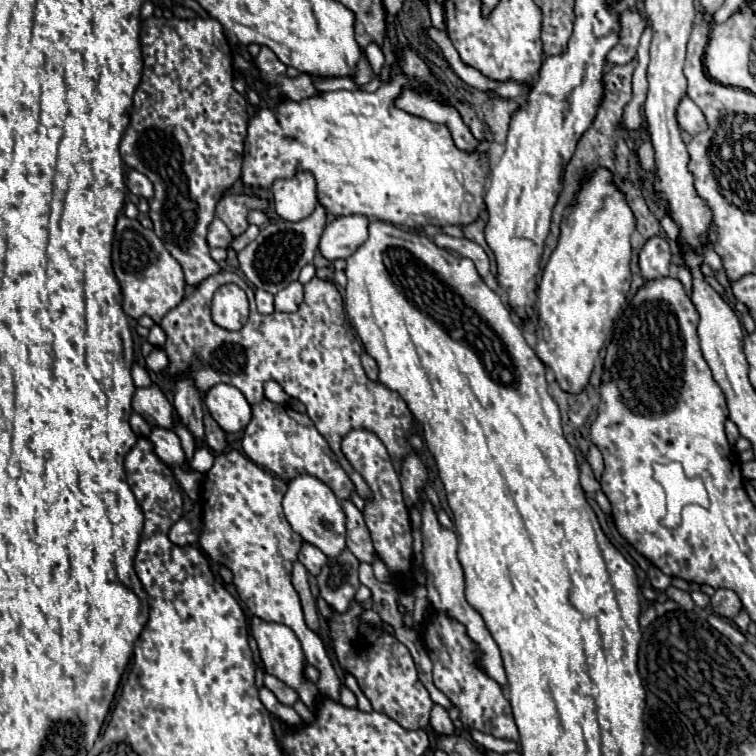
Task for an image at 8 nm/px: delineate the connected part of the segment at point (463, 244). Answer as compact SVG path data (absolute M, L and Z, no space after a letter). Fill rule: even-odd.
M448 234L434 236L434 242L440 248L446 248L450 252L456 252L456 254L464 256L464 258L470 258L474 262L480 278L486 278L490 274L490 260L488 260L486 252L476 242L472 242L468 238L454 238L454 236L448 236Z

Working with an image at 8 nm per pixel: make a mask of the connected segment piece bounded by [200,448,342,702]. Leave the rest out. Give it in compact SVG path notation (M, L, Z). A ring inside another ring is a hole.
M234 448L214 454L214 464L206 472L204 482L206 516L200 546L214 562L224 564L232 570L234 586L254 616L264 622L278 622L294 630L306 654L306 662L320 672L320 678L316 682L320 694L338 702L342 682L334 672L322 640L318 638L318 634L306 628L298 592L290 582L292 564L298 560L298 552L304 540L290 528L282 512L286 482L262 470Z

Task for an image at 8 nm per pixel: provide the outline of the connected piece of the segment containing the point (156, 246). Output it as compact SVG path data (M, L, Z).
M120 214L116 222L112 266L122 286L124 312L130 318L140 318L146 314L158 324L162 316L166 316L172 308L176 308L184 298L186 282L180 264L170 256L170 252L158 240L154 230L144 228L138 220L130 220L124 214Z

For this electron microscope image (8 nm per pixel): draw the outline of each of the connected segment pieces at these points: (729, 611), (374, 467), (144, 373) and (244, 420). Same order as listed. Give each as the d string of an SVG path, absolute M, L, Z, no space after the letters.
M718 588L716 594L712 596L712 608L716 614L720 614L724 618L734 618L742 610L742 602L732 590Z
M350 432L350 436L346 436L346 440L342 442L342 452L350 460L350 464L364 476L364 480L368 482L374 494L374 498L366 502L364 520L372 534L378 556L386 562L392 574L406 576L408 570L412 568L412 536L410 536L410 520L408 520L410 516L402 500L398 474L394 472L392 460L384 444L378 440L378 436L370 436L370 432Z
M134 364L134 366L132 366L132 378L134 378L136 388L146 388L146 386L152 384L148 370L146 370L144 366L140 366L140 364Z
M216 384L204 394L204 406L226 432L244 430L250 422L250 404L232 384Z

